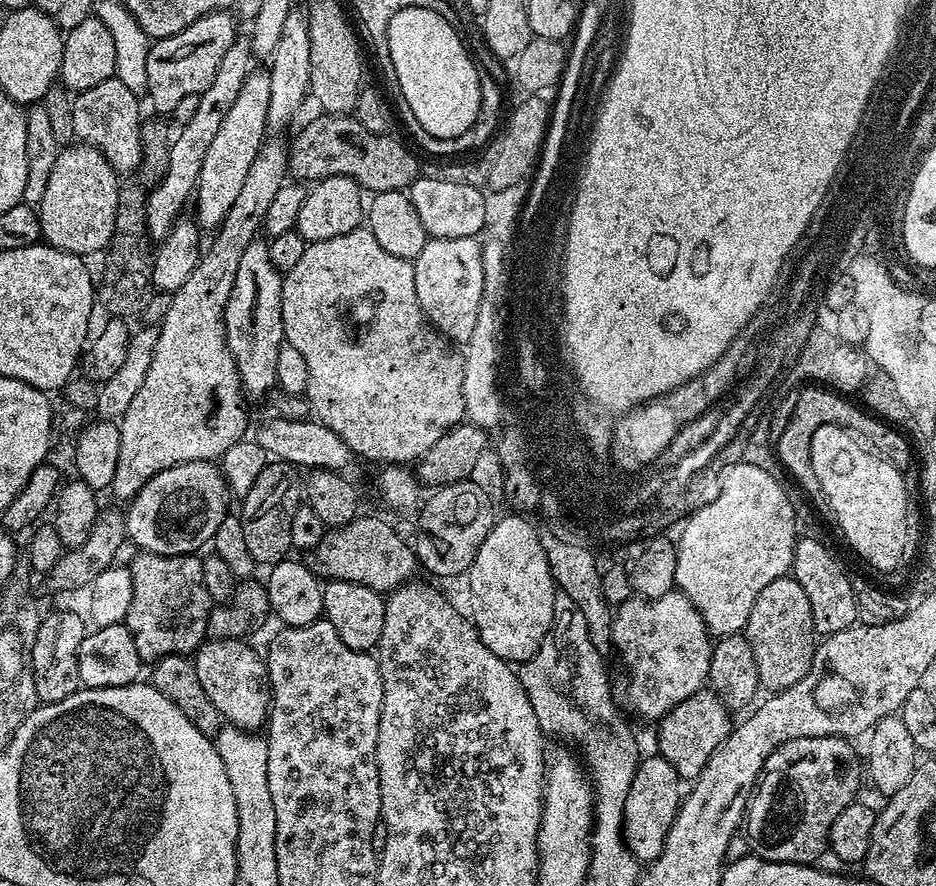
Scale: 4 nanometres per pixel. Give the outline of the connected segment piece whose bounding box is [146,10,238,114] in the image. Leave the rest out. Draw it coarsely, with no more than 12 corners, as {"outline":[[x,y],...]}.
{"outline":[[211,12],[155,41],[146,96],[160,114],[214,82],[238,35]]}

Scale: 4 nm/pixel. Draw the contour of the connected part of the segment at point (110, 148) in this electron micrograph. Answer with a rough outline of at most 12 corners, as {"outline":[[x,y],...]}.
{"outline":[[98,82],[72,104],[72,132],[118,174],[144,157],[137,93]]}

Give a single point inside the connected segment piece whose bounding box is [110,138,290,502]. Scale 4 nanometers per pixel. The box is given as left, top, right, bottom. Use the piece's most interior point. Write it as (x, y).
(191, 407)

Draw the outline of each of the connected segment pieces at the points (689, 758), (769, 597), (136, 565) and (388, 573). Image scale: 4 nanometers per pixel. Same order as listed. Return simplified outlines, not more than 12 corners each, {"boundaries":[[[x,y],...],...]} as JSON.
{"boundaries":[[[711,690],[660,717],[659,755],[681,781],[702,774],[734,727]],[[791,575],[754,598],[746,635],[769,693],[812,668],[818,633]],[[140,552],[126,621],[141,661],[195,653],[201,557]],[[376,516],[325,531],[310,567],[391,594],[418,572]]]}

